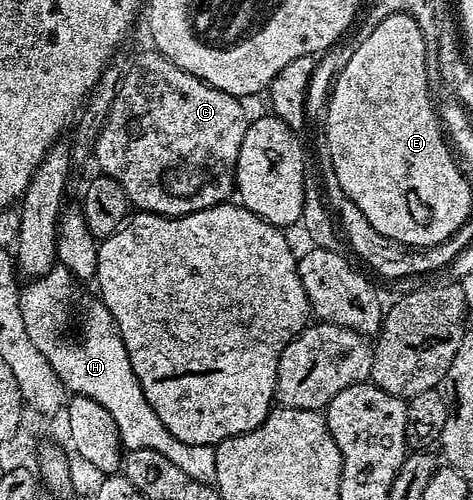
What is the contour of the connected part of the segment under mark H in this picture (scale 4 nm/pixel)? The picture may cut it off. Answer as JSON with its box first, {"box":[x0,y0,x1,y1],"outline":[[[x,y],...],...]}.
{"box":[17,278,216,484],"outline":[[[34,278],[21,285],[17,294],[20,318],[24,320],[29,338],[36,350],[44,354],[52,369],[59,375],[66,390],[75,396],[100,402],[116,422],[116,430],[126,450],[156,450],[168,458],[184,474],[192,474],[202,484],[213,484],[216,478],[216,454],[208,444],[185,444],[176,439],[156,418],[156,410],[148,406],[144,390],[132,370],[128,350],[120,338],[120,330],[101,298],[86,300],[78,312],[78,336],[70,333],[70,308],[62,293],[62,284],[55,278]]]}

